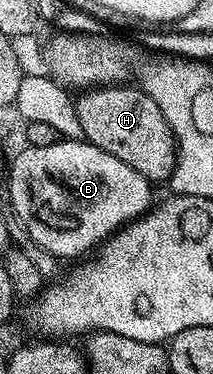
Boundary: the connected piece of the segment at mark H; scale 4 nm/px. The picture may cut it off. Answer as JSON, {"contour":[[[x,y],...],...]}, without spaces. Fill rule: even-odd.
{"contour":[[[137,86],[126,87],[91,88],[74,100],[76,118],[85,143],[112,154],[112,158],[120,158],[120,162],[139,172],[145,180],[169,181],[174,165],[174,143],[166,120],[146,92]]]}

